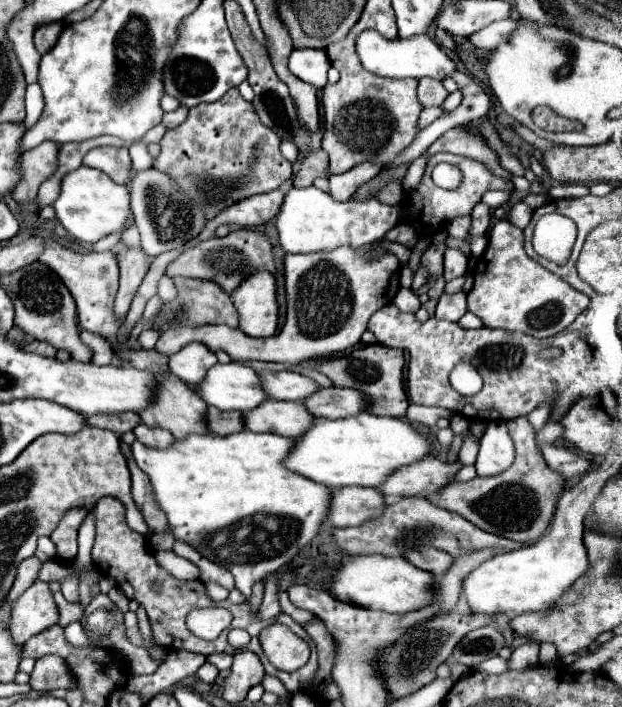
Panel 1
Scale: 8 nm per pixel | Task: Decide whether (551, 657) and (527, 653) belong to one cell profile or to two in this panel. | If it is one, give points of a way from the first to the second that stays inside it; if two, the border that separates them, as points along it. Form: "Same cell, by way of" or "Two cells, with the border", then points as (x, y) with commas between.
Two cells, with the border (539, 665), (538, 656), (540, 651), (540, 642)

